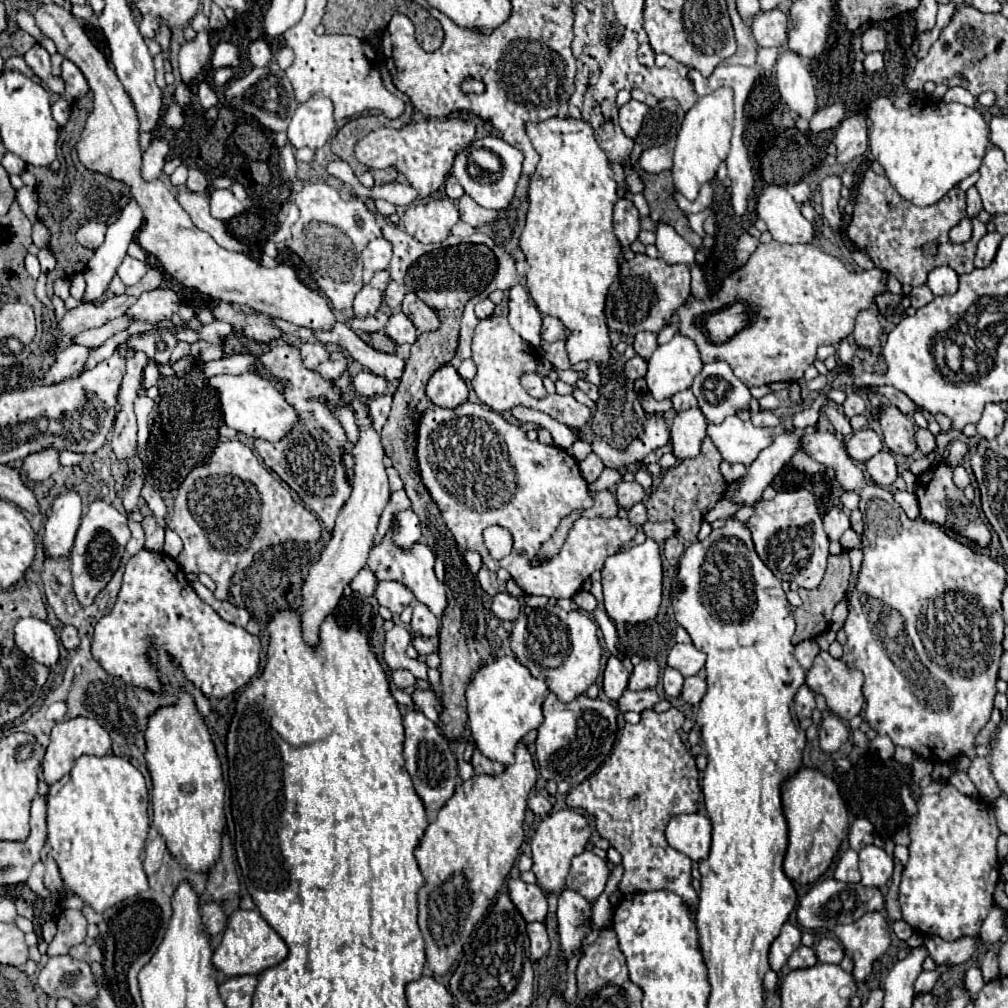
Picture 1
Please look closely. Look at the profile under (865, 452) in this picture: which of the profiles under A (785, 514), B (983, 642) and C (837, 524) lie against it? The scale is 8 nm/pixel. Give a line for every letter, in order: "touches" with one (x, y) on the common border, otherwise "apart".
A: apart
B: touches (849, 455)
C: apart

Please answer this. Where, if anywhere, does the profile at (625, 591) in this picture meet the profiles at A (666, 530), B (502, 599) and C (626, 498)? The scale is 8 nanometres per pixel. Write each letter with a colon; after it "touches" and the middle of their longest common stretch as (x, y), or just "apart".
A: touches (654, 540)
B: apart
C: apart

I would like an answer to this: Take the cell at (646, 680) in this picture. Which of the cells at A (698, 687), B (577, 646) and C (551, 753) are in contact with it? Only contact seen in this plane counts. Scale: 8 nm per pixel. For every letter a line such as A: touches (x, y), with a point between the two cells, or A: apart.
A: apart
B: apart
C: touches (640, 690)

